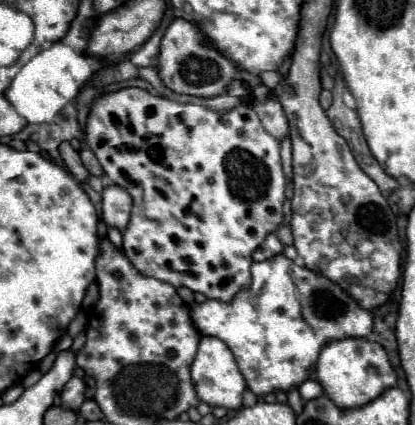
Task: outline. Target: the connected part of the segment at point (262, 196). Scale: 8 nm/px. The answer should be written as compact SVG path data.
M121 89L117 93L109 93L103 95L95 101L95 107L89 113L89 121L87 121L87 145L89 149L95 153L97 161L101 163L105 175L119 187L123 187L131 199L133 199L133 209L131 209L131 221L123 233L123 253L125 257L133 263L133 267L145 275L145 277L153 277L165 283L171 283L173 287L187 287L193 293L203 293L207 299L217 299L223 303L229 303L241 289L249 289L251 285L251 263L253 263L253 253L255 249L265 241L265 237L269 233L275 233L283 221L283 201L285 201L285 185L287 179L281 171L281 155L279 155L279 141L275 137L271 137L257 113L253 111L251 105L239 105L233 111L223 111L223 113L215 113L209 111L203 105L193 105L193 103L177 103L165 97L155 97L143 89Z

